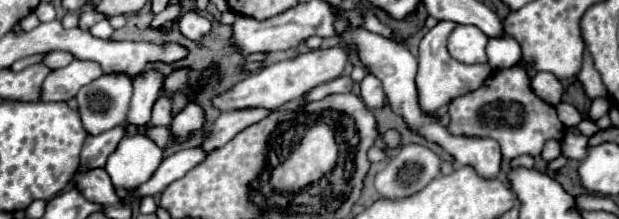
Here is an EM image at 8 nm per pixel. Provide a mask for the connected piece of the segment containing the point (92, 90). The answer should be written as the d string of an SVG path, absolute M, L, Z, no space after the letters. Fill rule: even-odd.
M101 75L77 93L79 115L89 135L99 135L123 125L133 95L131 77Z

